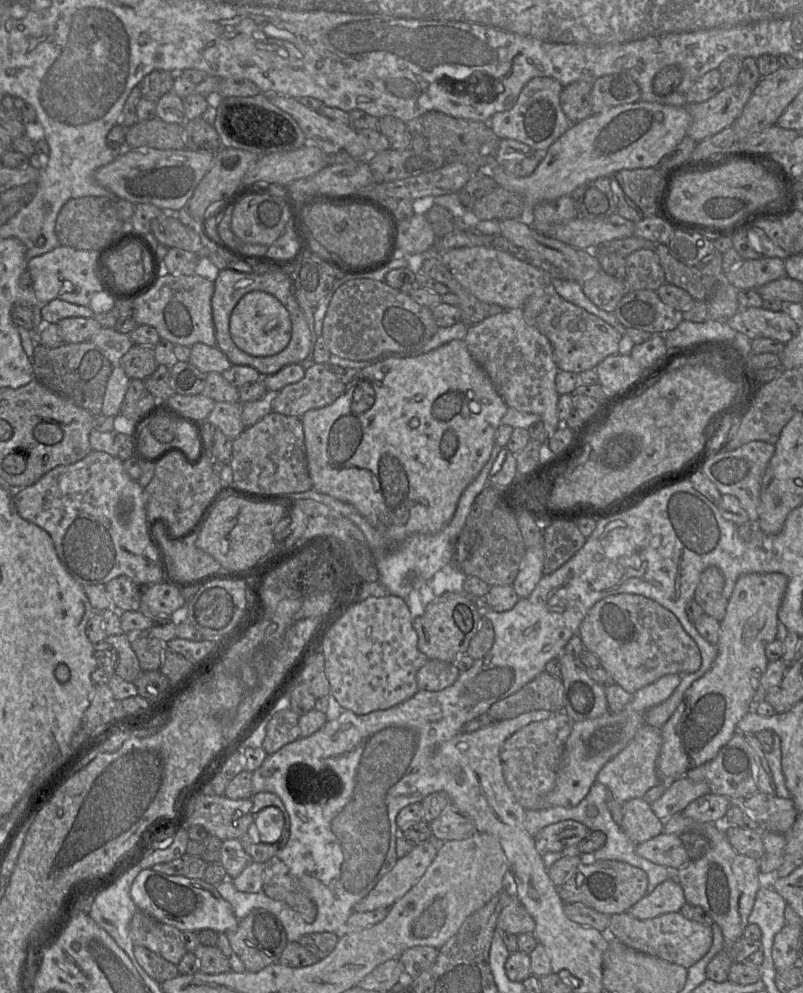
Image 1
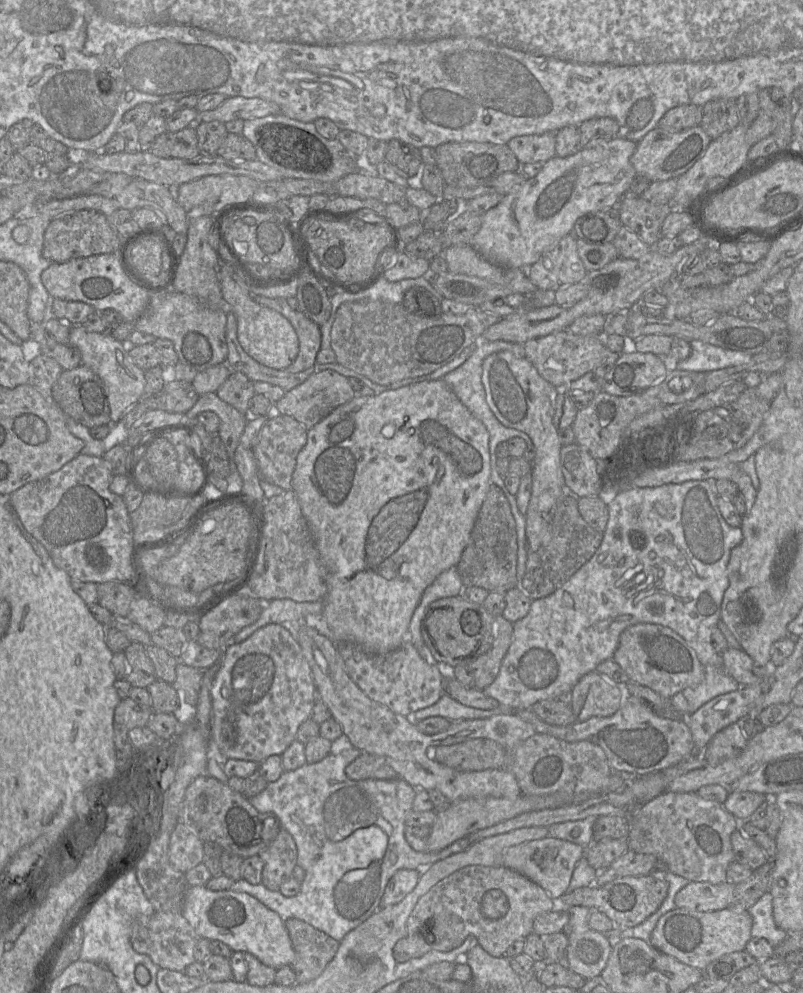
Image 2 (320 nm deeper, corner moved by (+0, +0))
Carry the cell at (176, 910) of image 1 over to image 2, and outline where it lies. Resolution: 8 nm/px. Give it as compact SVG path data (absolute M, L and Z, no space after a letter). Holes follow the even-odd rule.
M190 886L185 894L181 914L201 938L218 940L234 952L248 952L263 964L278 969L291 965L295 952L285 921L255 897L231 889L212 891L206 886Z

